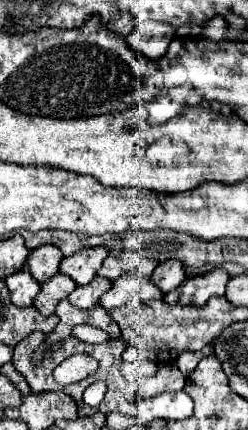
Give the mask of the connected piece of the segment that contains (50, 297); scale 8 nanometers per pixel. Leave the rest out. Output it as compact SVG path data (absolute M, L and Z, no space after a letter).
M57 273L55 277L51 277L47 283L41 285L41 291L39 295L35 297L35 307L47 317L47 315L53 315L55 313L55 307L59 305L59 301L63 301L77 285L73 283L71 277L63 275L63 273Z

